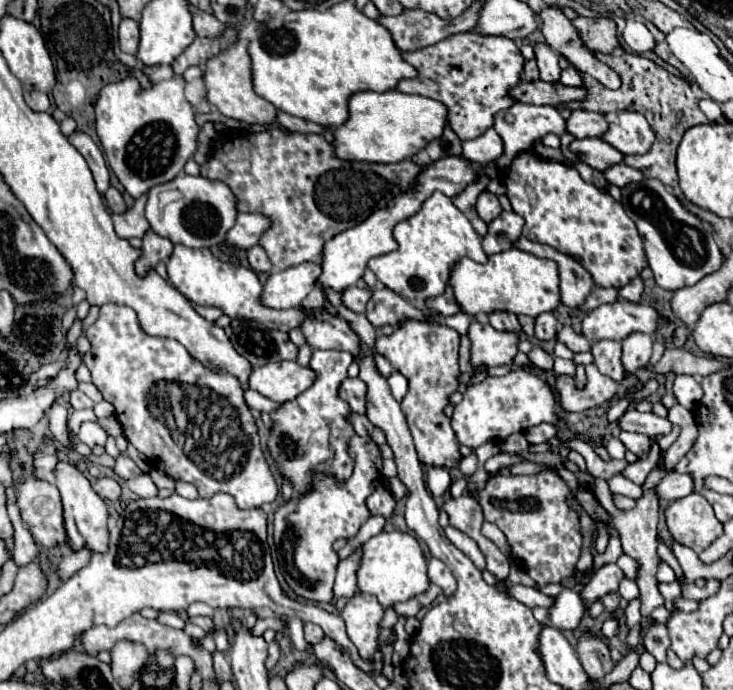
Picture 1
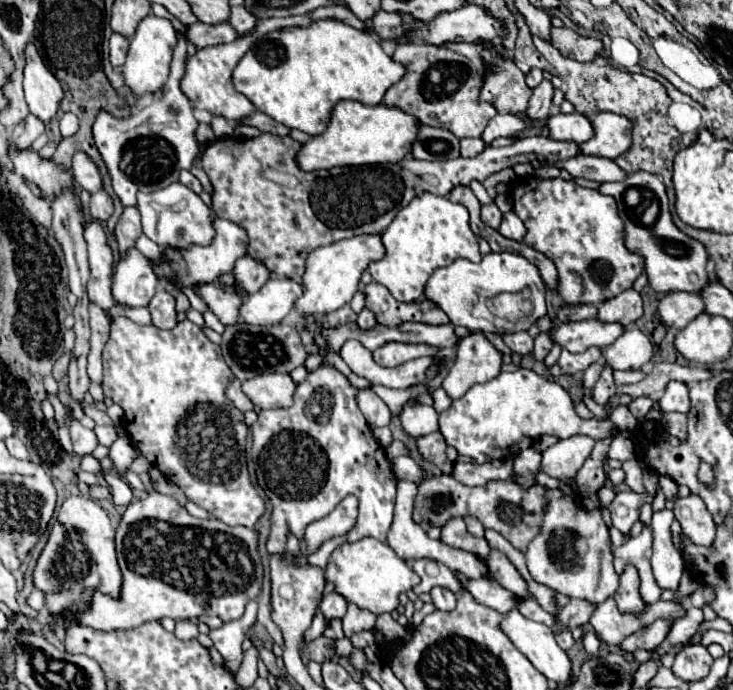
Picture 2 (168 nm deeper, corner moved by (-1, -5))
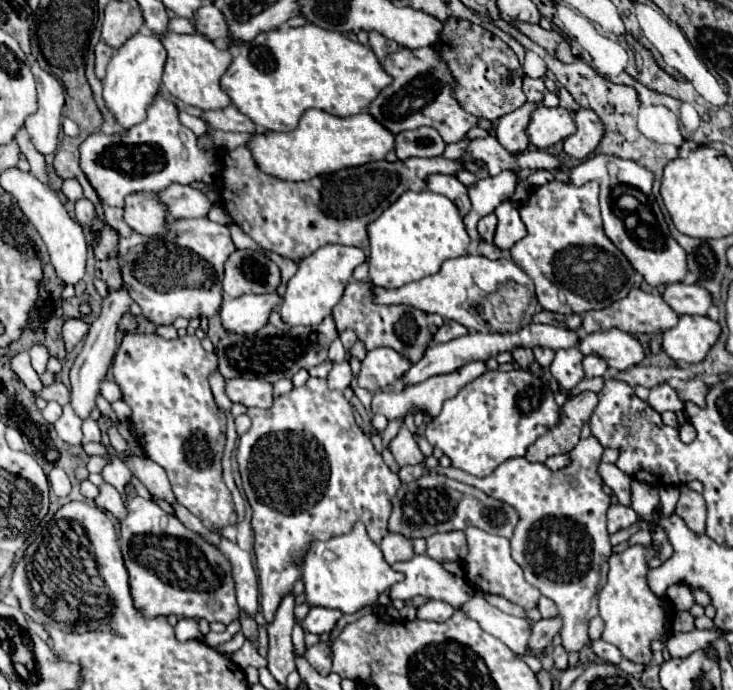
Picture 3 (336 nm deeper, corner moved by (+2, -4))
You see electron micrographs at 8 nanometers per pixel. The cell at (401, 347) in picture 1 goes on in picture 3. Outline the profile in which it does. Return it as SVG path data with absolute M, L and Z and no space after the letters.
M374 348L362 360L358 384L372 394L382 386L392 385L408 370L410 360L392 348Z

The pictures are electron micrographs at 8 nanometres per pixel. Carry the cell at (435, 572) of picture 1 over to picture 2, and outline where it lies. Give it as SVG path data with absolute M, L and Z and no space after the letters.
M435 587L435 589L431 591L431 597L433 597L433 605L435 605L439 611L451 611L451 609L455 609L457 597L455 597L451 591L441 589L441 587Z

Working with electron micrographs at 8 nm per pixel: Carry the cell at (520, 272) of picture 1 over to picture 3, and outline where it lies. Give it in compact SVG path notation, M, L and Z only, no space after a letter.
M462 256L462 258L450 258L444 262L444 266L440 268L438 274L432 274L432 276L424 276L422 280L416 280L412 284L406 284L404 288L396 288L396 290L384 290L384 288L374 288L374 300L378 304L408 304L408 306L414 306L422 312L434 312L434 314L440 314L442 318L446 320L454 320L454 322L460 322L464 324L466 328L474 328L478 332L488 332L490 328L488 326L474 326L474 316L470 312L466 312L462 308L462 304L466 302L466 290L468 286L476 284L480 286L480 290L484 290L486 294L492 294L496 290L500 290L506 282L518 282L518 284L524 284L530 288L530 294L532 294L532 312L530 316L536 312L536 294L534 294L534 282L532 278L510 258L500 258L500 260L488 260L484 256Z

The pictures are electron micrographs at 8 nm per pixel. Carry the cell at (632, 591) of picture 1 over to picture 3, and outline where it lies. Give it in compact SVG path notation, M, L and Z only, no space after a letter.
M590 434L580 440L572 448L572 464L564 468L564 486L552 486L554 472L544 464L528 462L526 458L510 458L484 478L470 476L454 466L438 468L440 474L472 484L488 496L504 500L518 510L520 522L510 540L512 558L524 570L524 578L546 598L556 602L564 622L562 644L566 652L580 650L588 642L588 622L598 616L598 592L606 584L608 558L612 554L606 530L610 496L604 494L602 480L596 472L602 452L604 448L596 436Z

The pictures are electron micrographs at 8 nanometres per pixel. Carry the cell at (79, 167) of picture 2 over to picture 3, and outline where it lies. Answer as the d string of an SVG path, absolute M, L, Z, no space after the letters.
M74 178L64 180L62 192L64 192L64 194L66 194L66 198L68 198L68 200L72 200L72 202L76 202L76 200L80 200L80 198L84 196L84 194L82 194L82 186L80 186L80 182L78 182L78 180L74 180Z

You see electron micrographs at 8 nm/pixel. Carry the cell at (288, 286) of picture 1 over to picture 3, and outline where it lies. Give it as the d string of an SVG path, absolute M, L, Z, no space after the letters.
M276 292L268 294L244 294L238 298L226 298L220 308L222 326L228 332L252 334L268 324L272 310L282 302Z

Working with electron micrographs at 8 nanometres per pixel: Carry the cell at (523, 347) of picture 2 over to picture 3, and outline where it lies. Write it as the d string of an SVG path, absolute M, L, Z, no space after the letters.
M514 348L514 350L512 350L512 356L514 356L514 360L516 360L522 368L528 368L528 366L534 362L534 356L532 356L532 350L530 350L530 348Z

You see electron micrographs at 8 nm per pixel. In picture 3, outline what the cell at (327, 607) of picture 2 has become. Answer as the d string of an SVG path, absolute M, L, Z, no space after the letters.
M312 606L308 616L304 618L304 624L302 628L308 630L308 632L314 632L314 634L324 634L324 632L330 632L338 618L342 616L340 610L334 610L334 608L320 608L320 606Z

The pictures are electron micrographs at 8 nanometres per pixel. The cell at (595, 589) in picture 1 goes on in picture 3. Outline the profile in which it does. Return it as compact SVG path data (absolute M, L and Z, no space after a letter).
M560 616L538 620L538 622L534 624L534 628L532 628L528 656L534 656L534 654L536 654L538 650L542 650L544 646L552 644L552 640L554 640L556 636L560 636L560 630L562 630L562 620L560 620Z

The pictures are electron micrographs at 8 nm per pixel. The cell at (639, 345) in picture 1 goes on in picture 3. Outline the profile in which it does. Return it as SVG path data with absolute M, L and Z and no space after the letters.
M612 328L608 332L584 334L580 338L580 350L588 354L598 354L606 360L610 368L626 370L644 360L644 348L640 340L628 332Z

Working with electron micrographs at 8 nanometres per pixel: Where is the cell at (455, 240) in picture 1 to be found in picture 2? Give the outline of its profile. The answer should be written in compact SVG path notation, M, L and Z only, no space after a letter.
M423 193L403 207L391 225L381 233L385 257L369 265L369 273L377 283L387 287L397 301L417 301L431 273L439 267L451 265L455 259L465 257L473 263L481 261L477 237L469 227L469 213L463 205L451 203L447 197Z

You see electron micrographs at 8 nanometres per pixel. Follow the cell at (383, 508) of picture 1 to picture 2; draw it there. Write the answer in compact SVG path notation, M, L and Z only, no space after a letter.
M319 367L317 371L309 373L307 379L297 385L293 405L289 409L269 409L259 411L259 419L251 425L253 435L253 447L251 447L251 459L255 463L255 475L257 483L261 485L267 501L271 503L271 515L269 515L269 541L267 541L267 553L269 555L283 555L287 545L287 535L295 535L299 543L303 545L305 527L327 513L335 509L335 505L347 497L355 495L359 501L359 517L351 533L345 533L343 537L335 537L325 541L317 552L307 557L311 565L325 568L335 547L339 547L343 541L357 541L363 537L375 537L379 541L387 541L387 531L393 521L393 507L395 507L395 493L397 493L397 477L391 469L391 461L387 459L383 447L375 441L371 427L367 425L365 417L361 415L357 407L357 389L349 385L347 377L331 367Z

